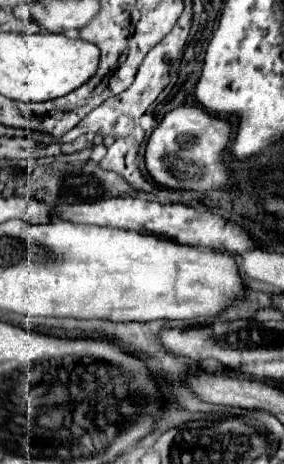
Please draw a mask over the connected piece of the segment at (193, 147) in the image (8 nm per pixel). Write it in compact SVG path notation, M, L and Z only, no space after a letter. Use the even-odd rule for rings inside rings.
M180 106L168 112L158 126L152 130L144 162L152 180L160 186L182 188L182 190L234 190L234 182L222 166L222 150L230 138L230 122L210 116L206 110L196 106Z

